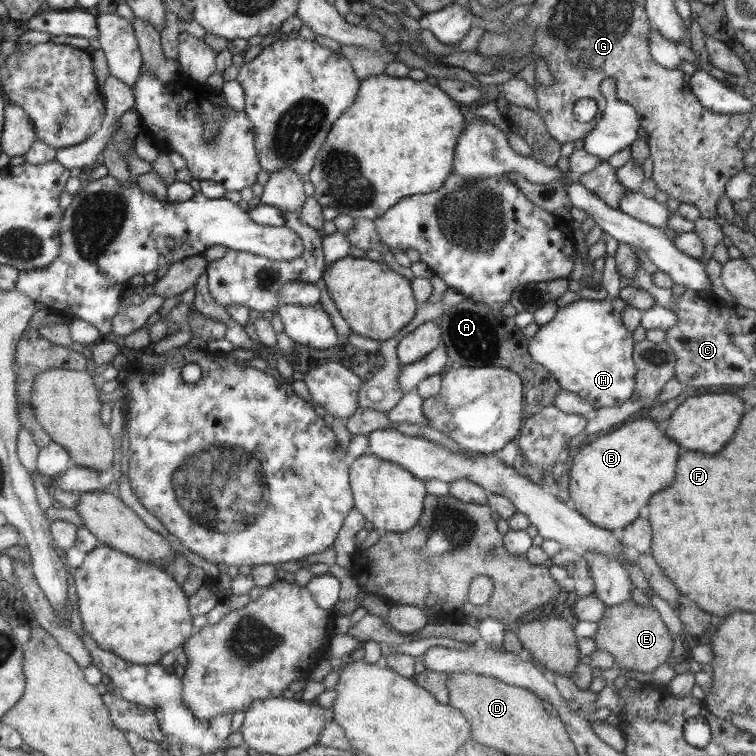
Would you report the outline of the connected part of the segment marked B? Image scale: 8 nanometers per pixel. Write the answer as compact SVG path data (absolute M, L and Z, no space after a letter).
M650 418L625 421L620 428L605 431L605 434L594 442L581 448L574 448L571 452L573 460L568 466L569 504L583 518L599 528L608 531L625 528L630 522L636 520L639 510L647 504L647 500L655 492L667 488L673 482L679 447L676 442L671 442L663 434L662 425Z

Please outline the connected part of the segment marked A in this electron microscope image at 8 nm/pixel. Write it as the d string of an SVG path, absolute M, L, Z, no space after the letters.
M467 299L461 300L454 306L445 308L439 320L441 327L440 341L445 346L445 352L451 360L450 369L469 366L499 366L507 368L521 378L523 382L523 412L527 416L536 415L541 409L553 402L555 393L560 389L558 382L543 366L539 366L527 354L528 340L520 329L513 324L514 318L507 318L500 312L495 312L483 304L475 304Z

